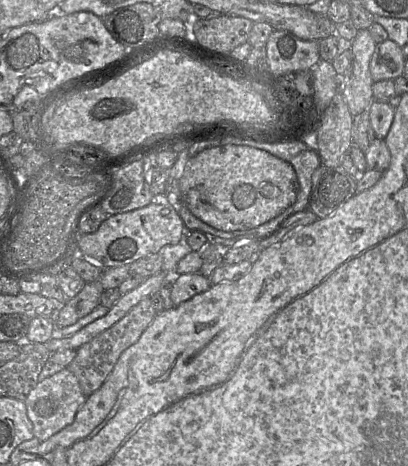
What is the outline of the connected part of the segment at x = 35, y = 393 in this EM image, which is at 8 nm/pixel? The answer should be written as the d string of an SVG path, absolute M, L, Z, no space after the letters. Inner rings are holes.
M68 367L39 381L25 400L27 415L33 425L34 436L42 442L70 425L78 410L86 402L86 398L78 379Z

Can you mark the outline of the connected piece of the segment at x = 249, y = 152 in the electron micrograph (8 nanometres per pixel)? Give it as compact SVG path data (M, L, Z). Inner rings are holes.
M244 145L211 147L190 158L179 180L183 200L198 218L222 231L256 228L283 213L297 199L299 181L287 161Z

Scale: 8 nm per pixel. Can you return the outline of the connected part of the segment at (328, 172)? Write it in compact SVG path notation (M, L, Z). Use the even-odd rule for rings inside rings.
M321 164L312 175L312 184L309 209L320 219L332 215L357 194L357 178L348 174L342 164L335 168Z

